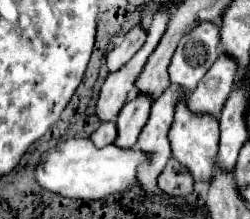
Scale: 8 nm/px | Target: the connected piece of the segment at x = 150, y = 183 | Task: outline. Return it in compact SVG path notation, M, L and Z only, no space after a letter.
M170 84L164 90L164 94L152 104L148 124L144 126L138 138L138 146L150 154L148 164L138 170L138 182L150 194L162 196L162 192L156 186L156 176L162 172L162 168L166 166L172 154L168 130L170 130L170 122L174 120L174 102L182 98L182 90L184 88L174 86L174 84Z

